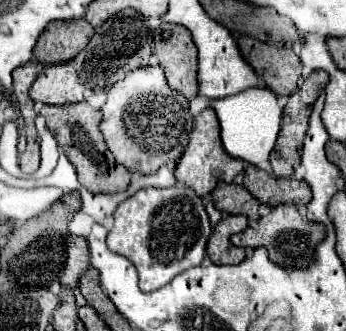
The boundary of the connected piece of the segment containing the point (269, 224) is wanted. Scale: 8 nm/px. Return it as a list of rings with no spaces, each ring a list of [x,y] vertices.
[[[279,204],[271,208],[269,216],[261,218],[255,226],[247,226],[243,232],[235,234],[231,242],[241,248],[267,248],[269,260],[283,266],[283,268],[307,268],[315,260],[315,248],[325,238],[325,226],[313,224],[307,218],[303,218],[293,204]]]

